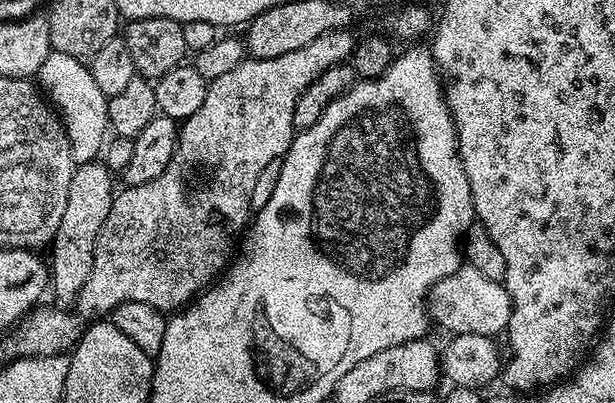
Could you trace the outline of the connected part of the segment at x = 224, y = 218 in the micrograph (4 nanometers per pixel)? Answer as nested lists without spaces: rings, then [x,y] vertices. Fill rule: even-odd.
[[[335,29],[333,33],[327,33],[318,39],[314,39],[314,43],[309,43],[308,46],[302,47],[299,51],[289,51],[287,55],[278,55],[278,59],[258,59],[257,57],[245,59],[238,63],[238,67],[234,67],[234,71],[226,71],[226,75],[218,75],[218,79],[208,82],[206,99],[202,103],[202,107],[198,107],[198,111],[194,111],[194,115],[187,117],[179,126],[176,150],[166,167],[166,171],[162,171],[162,175],[158,175],[158,179],[154,179],[150,183],[121,188],[121,193],[119,190],[113,196],[110,215],[106,215],[106,223],[102,223],[102,231],[96,240],[96,262],[90,271],[90,279],[86,279],[86,287],[82,287],[79,297],[74,302],[74,308],[82,316],[88,317],[87,319],[100,319],[111,314],[112,310],[117,309],[122,303],[130,303],[131,301],[134,303],[150,303],[150,307],[168,315],[173,311],[183,309],[193,298],[205,292],[209,283],[215,282],[223,274],[233,256],[232,244],[235,243],[236,236],[238,236],[238,241],[249,224],[250,210],[253,208],[250,203],[250,195],[254,191],[254,182],[258,179],[258,174],[265,169],[266,163],[270,163],[270,159],[283,158],[288,148],[292,146],[294,136],[292,116],[302,91],[306,91],[306,87],[310,87],[310,83],[314,83],[314,79],[318,79],[324,71],[335,65],[345,64],[351,58],[354,37],[351,37],[350,34],[348,29]]]

